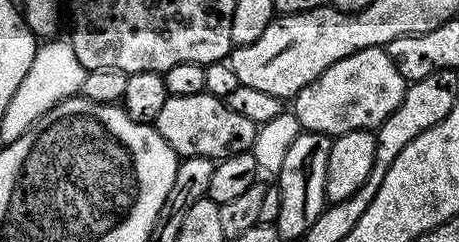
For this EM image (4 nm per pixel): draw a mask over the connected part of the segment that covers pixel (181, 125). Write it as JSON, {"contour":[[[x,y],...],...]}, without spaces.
{"contour":[[[206,91],[197,95],[167,96],[165,107],[157,111],[153,124],[161,139],[173,147],[180,159],[204,157],[213,162],[224,161],[229,155],[252,152],[260,128],[253,119],[245,119],[245,115],[233,111],[224,98]]]}

